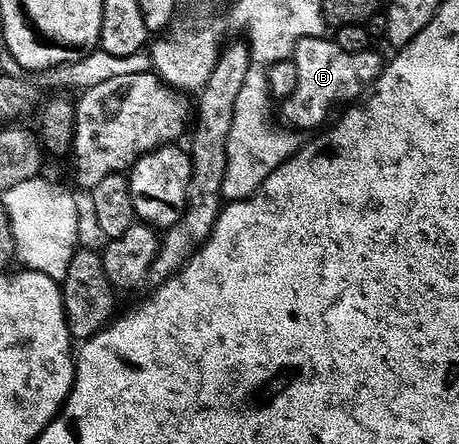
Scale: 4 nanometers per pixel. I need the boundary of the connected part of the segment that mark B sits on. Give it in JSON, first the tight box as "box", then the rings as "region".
{"box":[280,36,383,130],"region":[[[308,36],[300,40],[293,47],[291,57],[297,71],[295,90],[291,90],[291,94],[280,101],[280,119],[294,130],[320,129],[330,119],[329,111],[336,104],[345,106],[356,101],[380,76],[383,59],[381,60],[379,53],[373,51],[372,47],[354,52],[343,50],[336,39],[325,36]]]}

